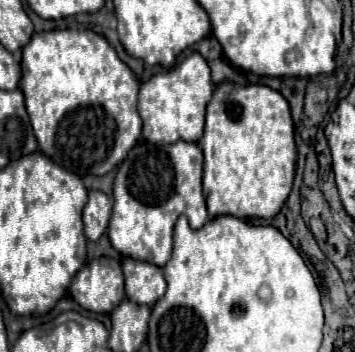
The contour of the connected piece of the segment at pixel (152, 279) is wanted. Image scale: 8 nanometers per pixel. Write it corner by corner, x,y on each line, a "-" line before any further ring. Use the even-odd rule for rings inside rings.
134,258
122,260
122,270
126,278
126,298
136,304
154,306
166,290
166,282
162,276
162,268
140,262

